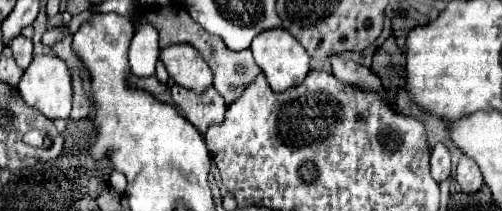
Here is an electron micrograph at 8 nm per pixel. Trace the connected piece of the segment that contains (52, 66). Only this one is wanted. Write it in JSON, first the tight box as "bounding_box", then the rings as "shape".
{"bounding_box":[16,54,72,120],"shape":[[[46,54],[34,56],[16,88],[24,102],[44,116],[52,120],[68,118],[72,108],[70,70],[60,58]]]}

